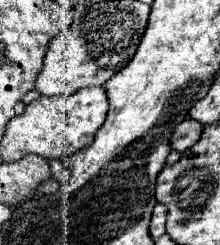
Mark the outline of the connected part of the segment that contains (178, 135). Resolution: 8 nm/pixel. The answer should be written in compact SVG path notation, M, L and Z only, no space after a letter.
M186 119L186 121L182 121L178 127L176 127L176 131L174 131L174 135L172 135L172 149L174 151L186 151L186 149L190 149L198 139L200 139L200 133L202 133L202 125L198 125L198 121L192 121L192 119Z

